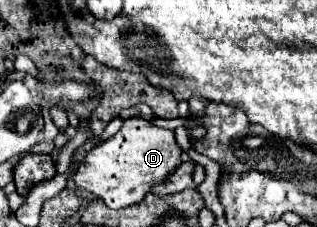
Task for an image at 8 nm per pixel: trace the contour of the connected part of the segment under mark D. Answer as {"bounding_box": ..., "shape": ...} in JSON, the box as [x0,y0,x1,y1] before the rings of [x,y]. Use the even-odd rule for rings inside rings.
{"bounding_box":[74,117,182,209],"shape":[[[130,117],[114,137],[88,151],[74,175],[74,183],[94,193],[110,209],[124,209],[140,203],[156,183],[172,175],[180,167],[180,155],[182,149],[174,139],[174,131],[160,129],[142,117]]]}

